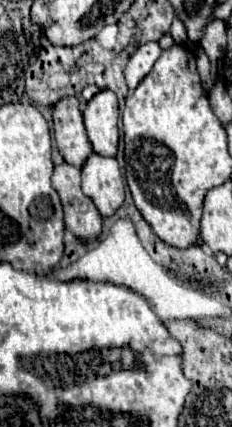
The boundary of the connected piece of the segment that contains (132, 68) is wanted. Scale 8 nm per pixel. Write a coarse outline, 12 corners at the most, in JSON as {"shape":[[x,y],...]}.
{"shape":[[146,43],[128,59],[128,89],[152,71],[162,49]]}

